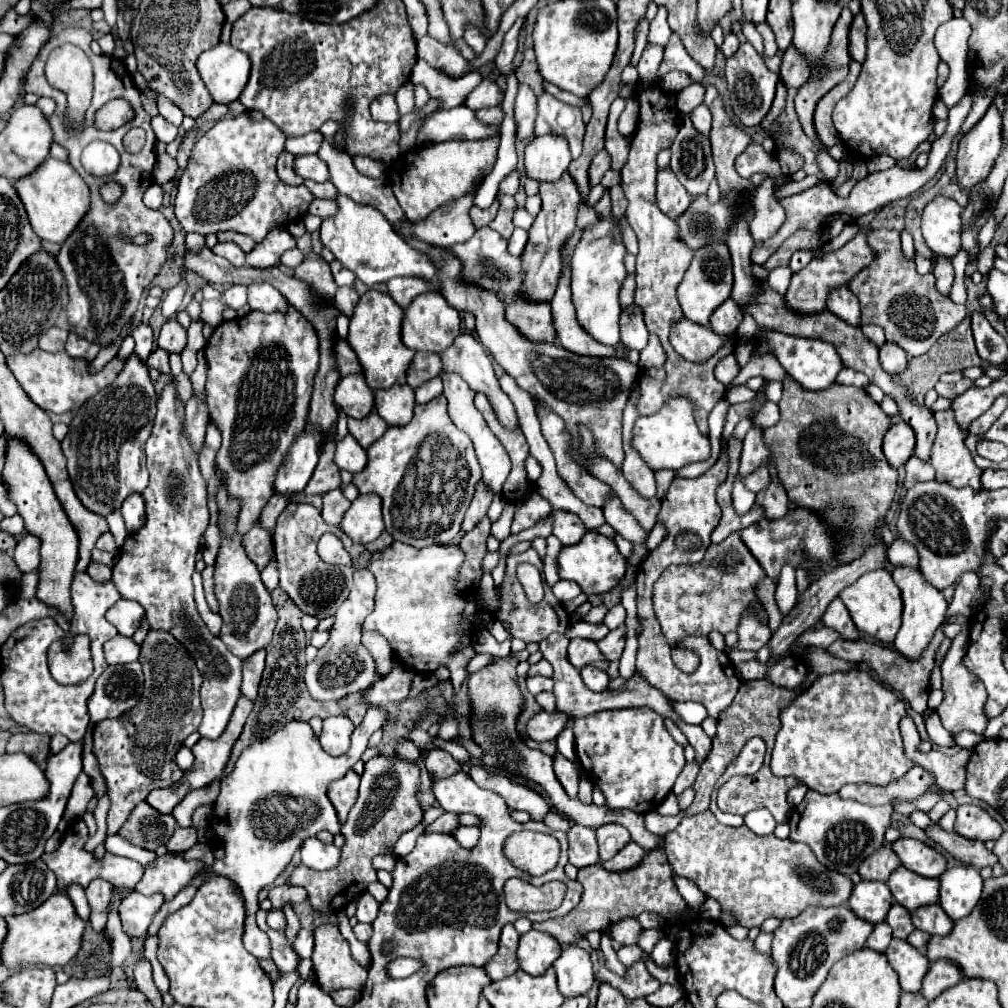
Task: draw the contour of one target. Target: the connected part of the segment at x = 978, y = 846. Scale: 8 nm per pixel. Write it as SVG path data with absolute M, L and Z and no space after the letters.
M932 825L930 829L926 829L926 833L932 841L940 843L954 859L962 861L964 865L972 865L976 869L982 869L982 867L992 867L998 863L994 853L988 851L982 841L970 841L970 839L960 837L956 833L946 833L938 825Z

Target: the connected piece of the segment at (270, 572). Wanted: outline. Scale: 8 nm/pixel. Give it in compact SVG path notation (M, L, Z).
M272 559L270 563L268 563L268 567L262 571L262 583L264 583L264 587L272 593L276 587L278 587L278 573L276 573L276 561Z

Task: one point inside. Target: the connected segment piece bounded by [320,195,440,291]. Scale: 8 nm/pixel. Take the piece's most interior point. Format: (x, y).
(361, 236)

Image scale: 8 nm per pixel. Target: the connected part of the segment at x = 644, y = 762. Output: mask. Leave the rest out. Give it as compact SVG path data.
M648 707L600 711L576 719L572 729L576 737L576 757L612 809L632 809L638 813L656 809L672 791L676 777L686 765L684 745L674 741L664 719Z

